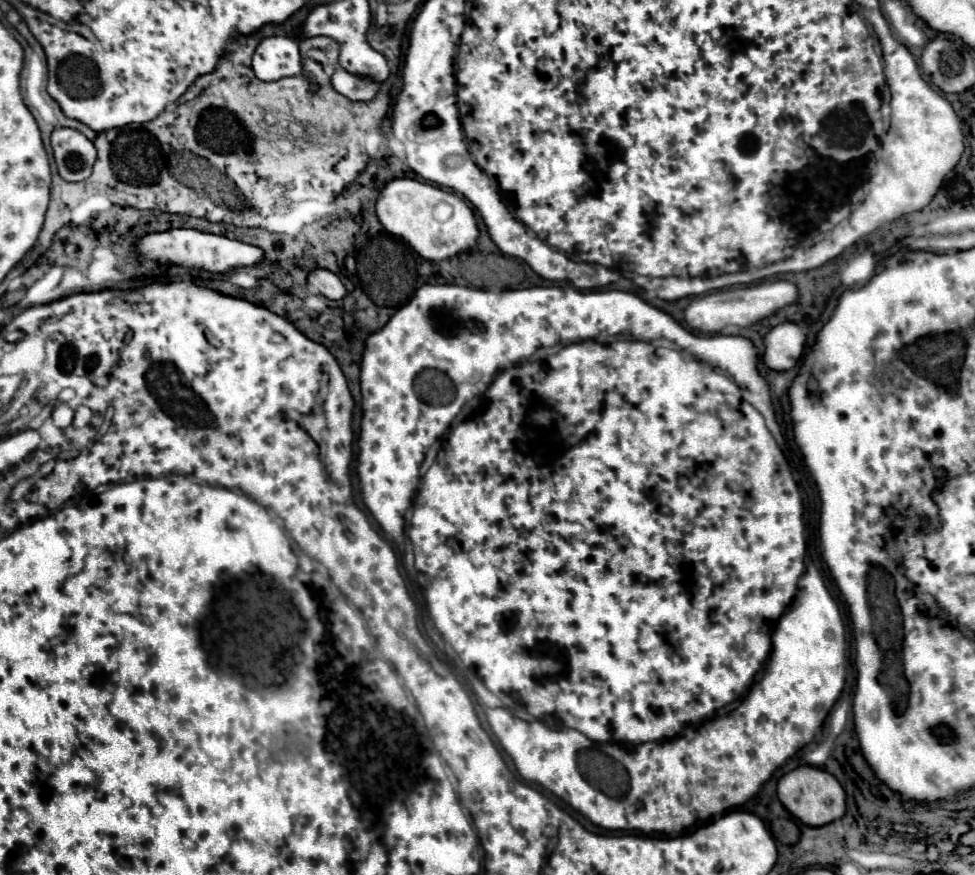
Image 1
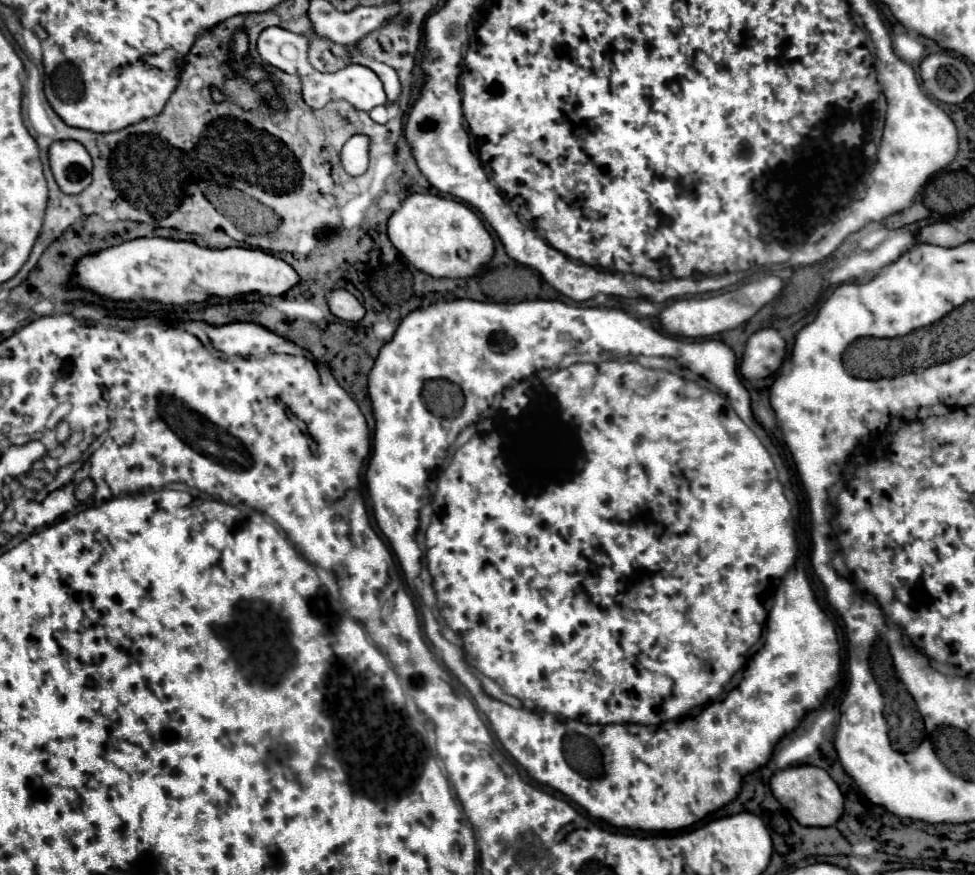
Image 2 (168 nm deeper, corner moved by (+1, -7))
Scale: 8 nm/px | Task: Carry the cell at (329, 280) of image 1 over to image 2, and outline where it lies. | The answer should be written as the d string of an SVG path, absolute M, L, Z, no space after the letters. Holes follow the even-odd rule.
M335 288L335 290L331 290L327 294L327 306L341 320L353 320L353 322L357 322L365 314L361 302L353 294L349 294L347 290L343 290L343 288Z

